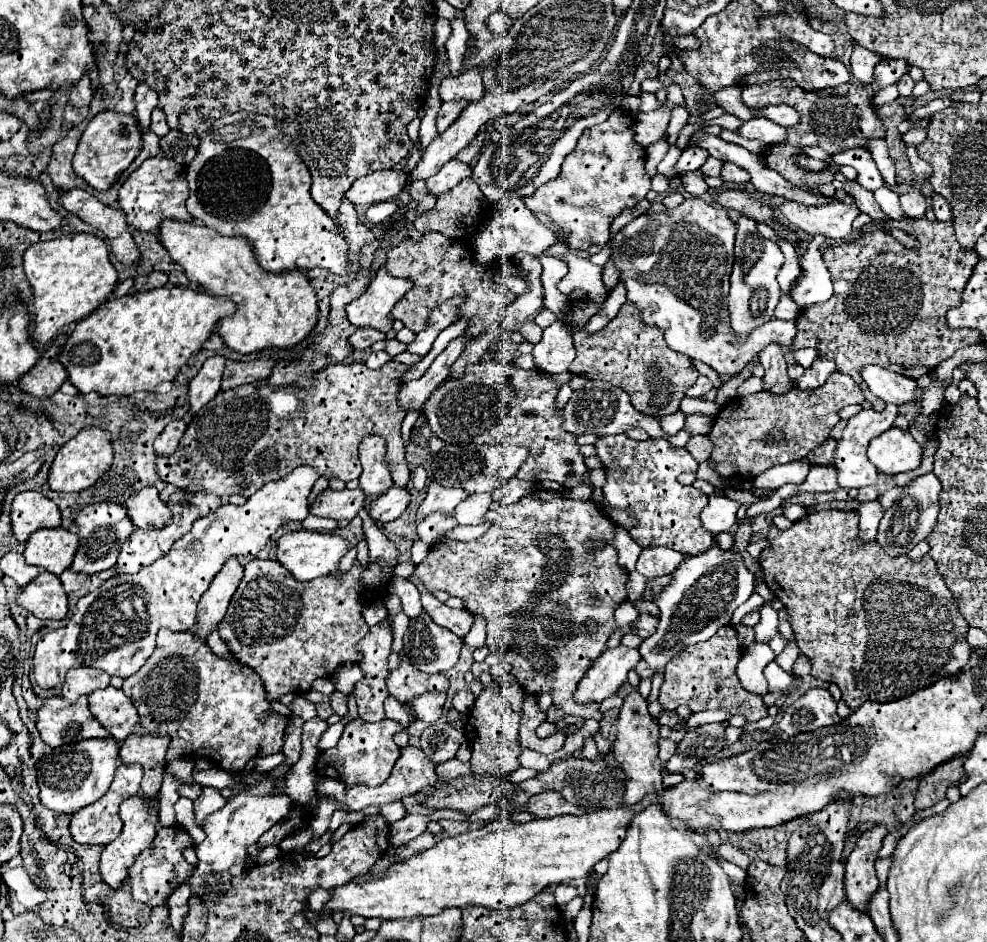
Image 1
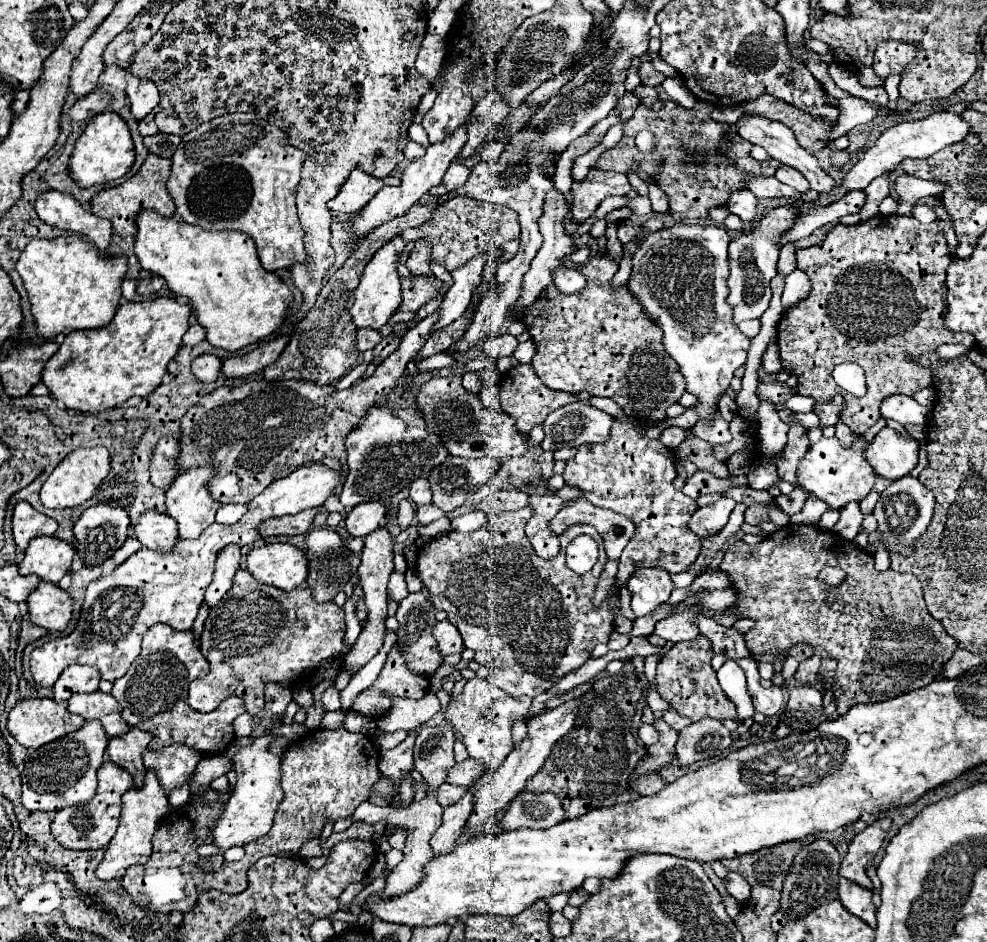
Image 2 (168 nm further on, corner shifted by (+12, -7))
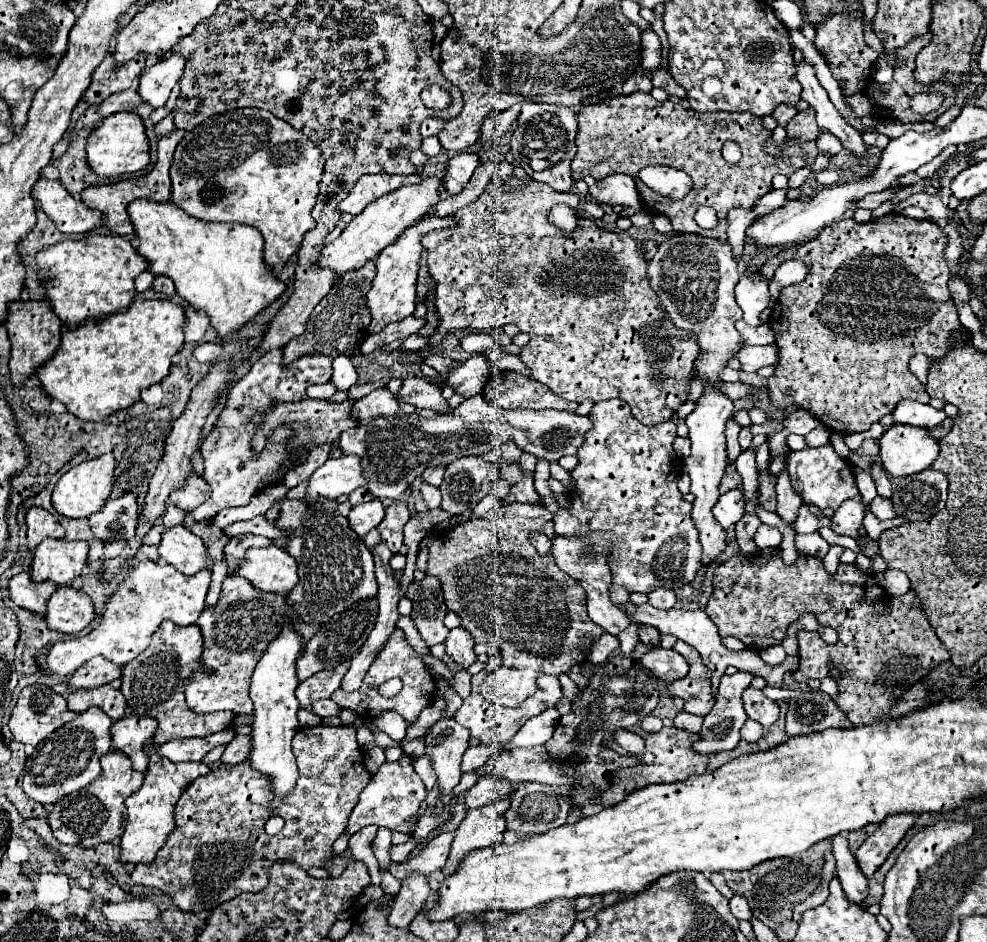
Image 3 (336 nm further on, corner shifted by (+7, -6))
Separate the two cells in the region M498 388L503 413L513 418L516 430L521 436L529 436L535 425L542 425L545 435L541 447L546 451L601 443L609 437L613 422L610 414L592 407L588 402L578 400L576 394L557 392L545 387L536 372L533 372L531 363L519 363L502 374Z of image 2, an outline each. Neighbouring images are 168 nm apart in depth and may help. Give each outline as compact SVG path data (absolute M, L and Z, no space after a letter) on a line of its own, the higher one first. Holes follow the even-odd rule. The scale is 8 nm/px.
M519 363L510 371L502 374L498 388L503 413L507 413L513 418L516 430L521 436L529 436L531 429L544 422L555 409L579 401L576 394L557 392L545 387L536 372L533 372L531 363Z
M579 400L564 405L552 411L541 423L545 433L541 447L546 451L556 451L601 443L609 437L612 422L610 414L588 402Z

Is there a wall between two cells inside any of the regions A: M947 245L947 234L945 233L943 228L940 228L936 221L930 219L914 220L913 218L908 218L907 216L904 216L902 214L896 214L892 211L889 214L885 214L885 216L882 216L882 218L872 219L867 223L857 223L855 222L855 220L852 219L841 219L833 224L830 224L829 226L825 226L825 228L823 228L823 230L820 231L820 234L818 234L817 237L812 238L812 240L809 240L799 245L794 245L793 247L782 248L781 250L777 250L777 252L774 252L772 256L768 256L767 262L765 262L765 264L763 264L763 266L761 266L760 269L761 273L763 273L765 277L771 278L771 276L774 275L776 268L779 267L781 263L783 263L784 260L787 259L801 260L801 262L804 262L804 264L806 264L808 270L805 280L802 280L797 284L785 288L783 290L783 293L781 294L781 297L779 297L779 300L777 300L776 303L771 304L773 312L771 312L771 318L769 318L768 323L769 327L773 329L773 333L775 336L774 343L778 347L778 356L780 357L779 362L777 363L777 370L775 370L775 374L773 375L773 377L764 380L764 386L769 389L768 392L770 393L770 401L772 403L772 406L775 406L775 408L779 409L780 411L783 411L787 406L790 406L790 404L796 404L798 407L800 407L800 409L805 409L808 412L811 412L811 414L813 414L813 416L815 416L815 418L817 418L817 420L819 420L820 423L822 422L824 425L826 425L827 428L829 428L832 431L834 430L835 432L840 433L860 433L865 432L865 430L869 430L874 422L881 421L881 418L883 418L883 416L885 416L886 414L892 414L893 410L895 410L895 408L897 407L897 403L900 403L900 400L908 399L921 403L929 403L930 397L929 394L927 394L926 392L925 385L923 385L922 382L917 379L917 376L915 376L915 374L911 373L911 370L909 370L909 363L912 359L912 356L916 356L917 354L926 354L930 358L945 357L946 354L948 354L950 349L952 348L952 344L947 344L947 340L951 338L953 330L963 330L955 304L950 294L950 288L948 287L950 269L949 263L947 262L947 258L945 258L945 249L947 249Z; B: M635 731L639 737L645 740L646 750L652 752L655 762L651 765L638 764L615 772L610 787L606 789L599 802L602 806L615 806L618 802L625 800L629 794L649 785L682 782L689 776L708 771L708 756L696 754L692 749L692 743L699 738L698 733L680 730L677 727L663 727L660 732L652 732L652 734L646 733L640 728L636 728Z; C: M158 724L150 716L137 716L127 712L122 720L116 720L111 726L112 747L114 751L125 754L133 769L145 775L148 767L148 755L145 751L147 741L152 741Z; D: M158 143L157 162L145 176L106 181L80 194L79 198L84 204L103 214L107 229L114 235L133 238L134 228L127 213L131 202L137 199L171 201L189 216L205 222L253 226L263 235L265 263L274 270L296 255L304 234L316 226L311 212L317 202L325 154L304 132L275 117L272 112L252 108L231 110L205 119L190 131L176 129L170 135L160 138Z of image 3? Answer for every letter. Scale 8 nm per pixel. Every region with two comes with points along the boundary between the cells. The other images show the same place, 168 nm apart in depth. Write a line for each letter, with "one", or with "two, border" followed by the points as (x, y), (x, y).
A: one
B: one
C: one
D: two, border (184, 132), (175, 146), (169, 167), (170, 200)

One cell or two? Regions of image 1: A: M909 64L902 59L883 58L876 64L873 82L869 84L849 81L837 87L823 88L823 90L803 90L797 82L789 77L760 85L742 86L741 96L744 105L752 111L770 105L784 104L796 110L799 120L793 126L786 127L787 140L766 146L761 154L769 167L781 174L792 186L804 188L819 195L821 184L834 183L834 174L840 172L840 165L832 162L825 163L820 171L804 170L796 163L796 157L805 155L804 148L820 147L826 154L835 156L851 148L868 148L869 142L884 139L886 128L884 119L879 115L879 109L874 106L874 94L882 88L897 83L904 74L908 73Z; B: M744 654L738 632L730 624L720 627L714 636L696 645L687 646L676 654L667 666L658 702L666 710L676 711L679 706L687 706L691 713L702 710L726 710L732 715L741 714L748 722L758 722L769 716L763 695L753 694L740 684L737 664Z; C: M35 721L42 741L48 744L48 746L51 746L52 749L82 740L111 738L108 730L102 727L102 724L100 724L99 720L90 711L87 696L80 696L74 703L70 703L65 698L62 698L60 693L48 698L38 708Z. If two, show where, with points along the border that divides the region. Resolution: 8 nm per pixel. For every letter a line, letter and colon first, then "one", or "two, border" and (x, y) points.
A: one
B: one
C: one

